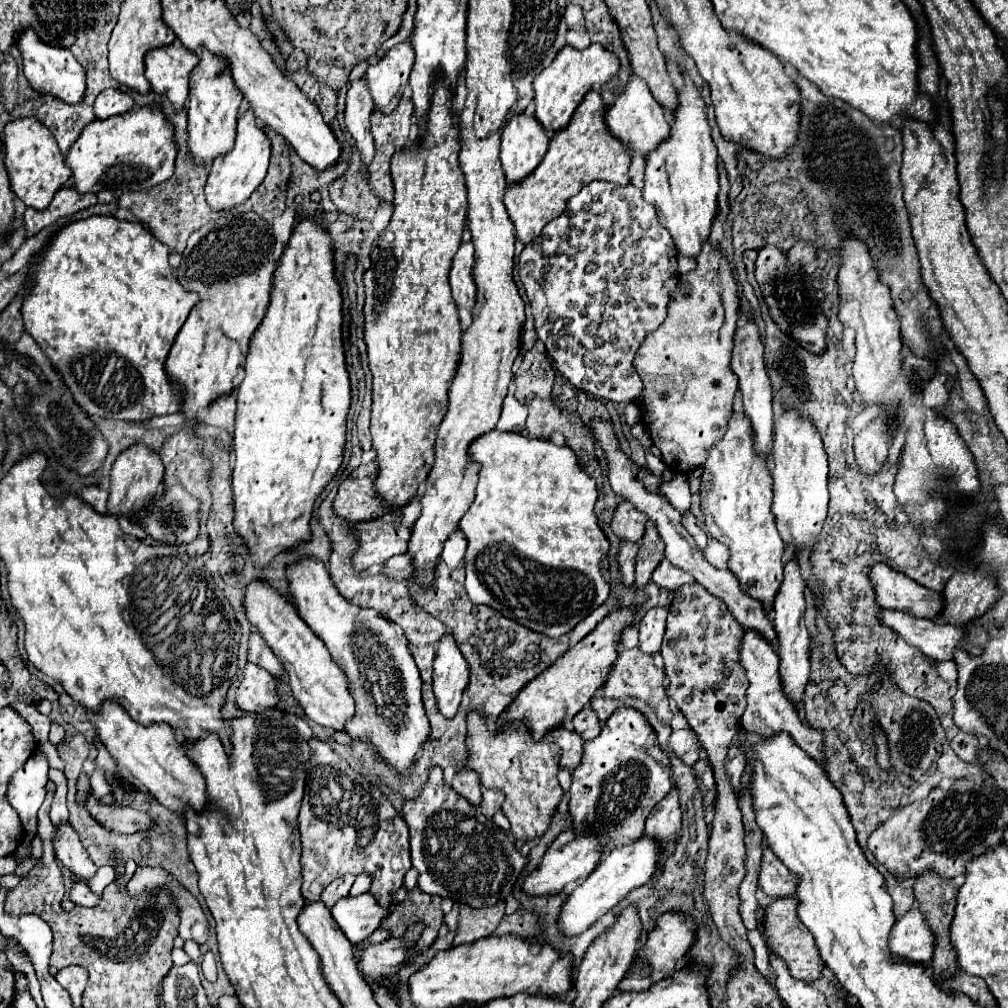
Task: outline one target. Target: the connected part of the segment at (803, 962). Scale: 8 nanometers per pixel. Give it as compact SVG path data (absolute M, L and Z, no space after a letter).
M778 898L776 902L772 902L766 908L766 920L764 920L764 936L766 942L770 946L770 950L774 954L778 954L780 958L784 958L784 962L788 964L788 970L794 978L800 978L804 982L812 982L822 978L822 970L824 970L824 962L820 958L820 952L814 944L812 934L806 930L806 926L800 922L798 918L798 898Z

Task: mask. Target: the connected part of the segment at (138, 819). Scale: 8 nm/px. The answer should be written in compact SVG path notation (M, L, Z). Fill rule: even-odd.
M88 796L86 808L90 814L110 832L120 832L120 834L136 834L136 832L146 832L154 826L154 820L146 812L130 810L130 808L112 808L98 804L94 796Z

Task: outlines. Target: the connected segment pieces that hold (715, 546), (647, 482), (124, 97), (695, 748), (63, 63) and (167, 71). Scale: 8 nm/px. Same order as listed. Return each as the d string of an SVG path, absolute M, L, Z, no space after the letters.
M710 538L708 548L706 548L706 552L704 552L704 558L706 558L712 566L716 566L716 568L720 568L720 570L728 570L730 552L728 552L728 548L724 548L724 544L720 544L718 540L712 540L712 538Z
M640 468L640 472L638 472L638 480L644 484L644 488L646 488L648 492L664 496L664 494L660 492L660 478L656 478L648 468Z
M108 88L104 92L98 94L96 104L94 104L94 114L96 118L104 120L122 112L128 112L134 106L134 100L130 98L130 94L116 90L116 88Z
M690 728L674 730L672 736L670 736L670 746L682 758L682 762L688 764L688 766L694 766L696 760L700 758L700 748L702 746L698 742L698 736Z
M32 30L24 32L18 40L18 50L22 56L22 64L24 64L24 76L30 82L30 86L34 88L34 92L38 92L40 96L50 94L66 104L80 104L84 100L86 94L86 70L84 66L72 56L70 50L64 48L52 48L46 46Z
M180 44L148 50L144 56L146 78L152 90L166 96L174 108L182 108L188 98L188 76L198 64L198 56Z

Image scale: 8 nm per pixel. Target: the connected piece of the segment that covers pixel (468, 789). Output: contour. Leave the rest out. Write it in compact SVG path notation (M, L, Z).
M470 768L458 770L452 780L452 788L460 796L464 796L470 804L474 804L474 806L480 804L480 796L482 796L480 794L480 776L474 770L470 770Z

